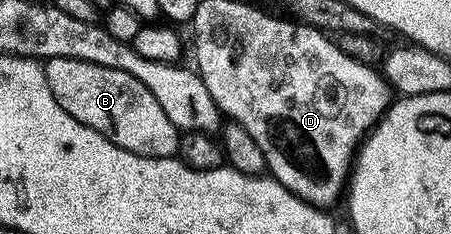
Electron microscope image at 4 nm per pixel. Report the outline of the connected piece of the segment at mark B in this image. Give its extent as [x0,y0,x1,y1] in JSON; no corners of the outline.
[43,57,179,159]

